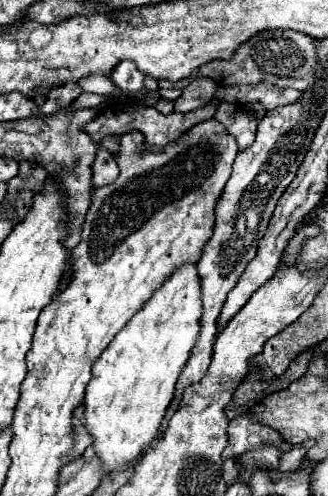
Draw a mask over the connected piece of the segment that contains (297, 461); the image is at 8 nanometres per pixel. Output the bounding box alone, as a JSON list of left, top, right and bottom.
[278,446,306,472]

